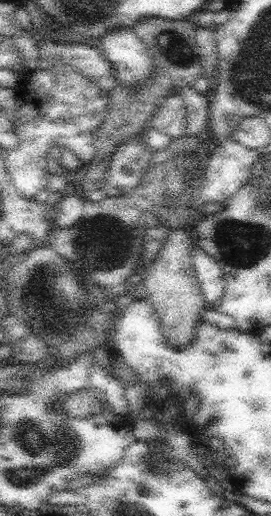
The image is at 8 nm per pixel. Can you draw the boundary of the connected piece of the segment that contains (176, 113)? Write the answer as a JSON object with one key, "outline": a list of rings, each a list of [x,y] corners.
{"outline":[[[173,93],[156,109],[148,126],[165,131],[172,138],[183,137],[186,132],[187,108],[184,97]]]}

